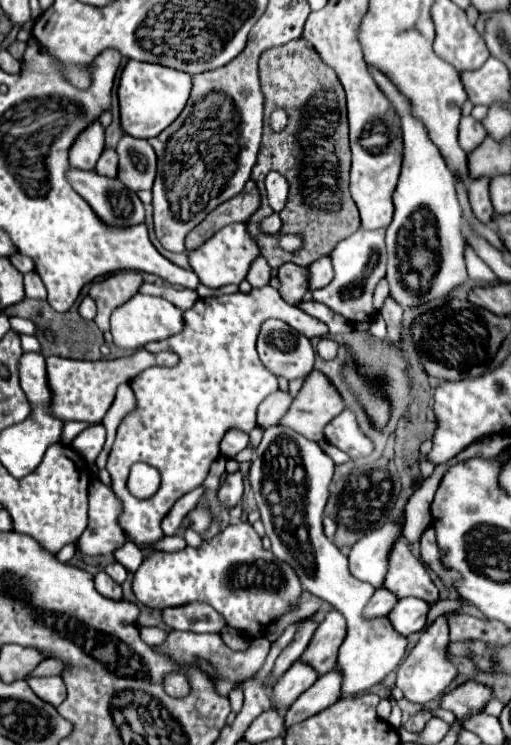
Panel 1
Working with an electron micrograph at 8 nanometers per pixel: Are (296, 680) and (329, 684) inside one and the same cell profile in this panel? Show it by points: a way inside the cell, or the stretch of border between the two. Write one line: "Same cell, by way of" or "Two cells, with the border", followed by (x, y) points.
Two cells, with the border (284, 713), (307, 688), (310, 688), (317, 681), (318, 676)

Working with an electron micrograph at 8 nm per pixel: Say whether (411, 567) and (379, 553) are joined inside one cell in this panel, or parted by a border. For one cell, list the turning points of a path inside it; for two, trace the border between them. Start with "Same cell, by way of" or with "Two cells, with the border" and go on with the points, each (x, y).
Two cells, with the border (383, 587), (387, 572), (389, 571), (389, 556), (393, 551), (393, 546), (402, 539)

